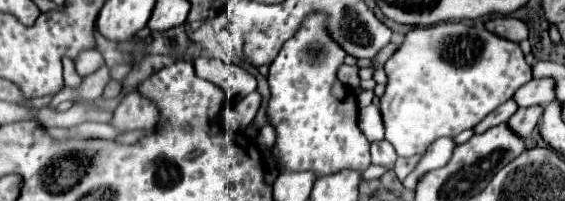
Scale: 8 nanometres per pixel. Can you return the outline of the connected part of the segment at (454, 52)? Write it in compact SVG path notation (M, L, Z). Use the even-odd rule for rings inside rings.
M446 22L430 28L412 28L406 32L404 42L388 58L386 66L386 92L380 98L380 114L384 122L384 138L394 146L398 156L422 156L426 148L442 138L454 138L462 130L474 128L484 116L510 100L514 92L532 80L532 70L516 42L504 40L484 28L466 26L464 22Z

